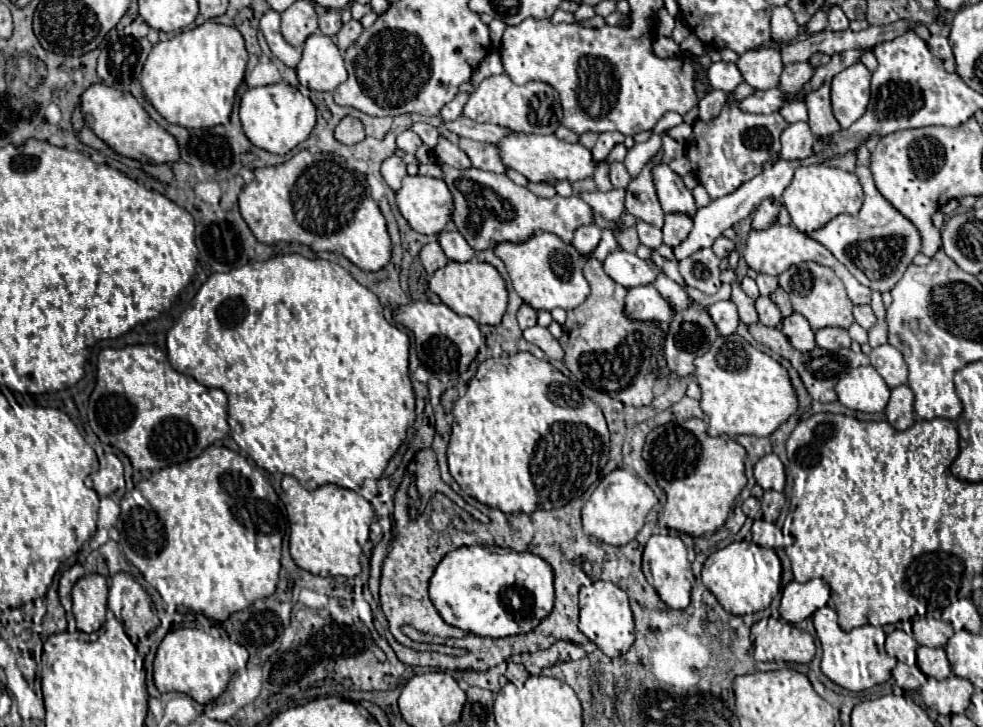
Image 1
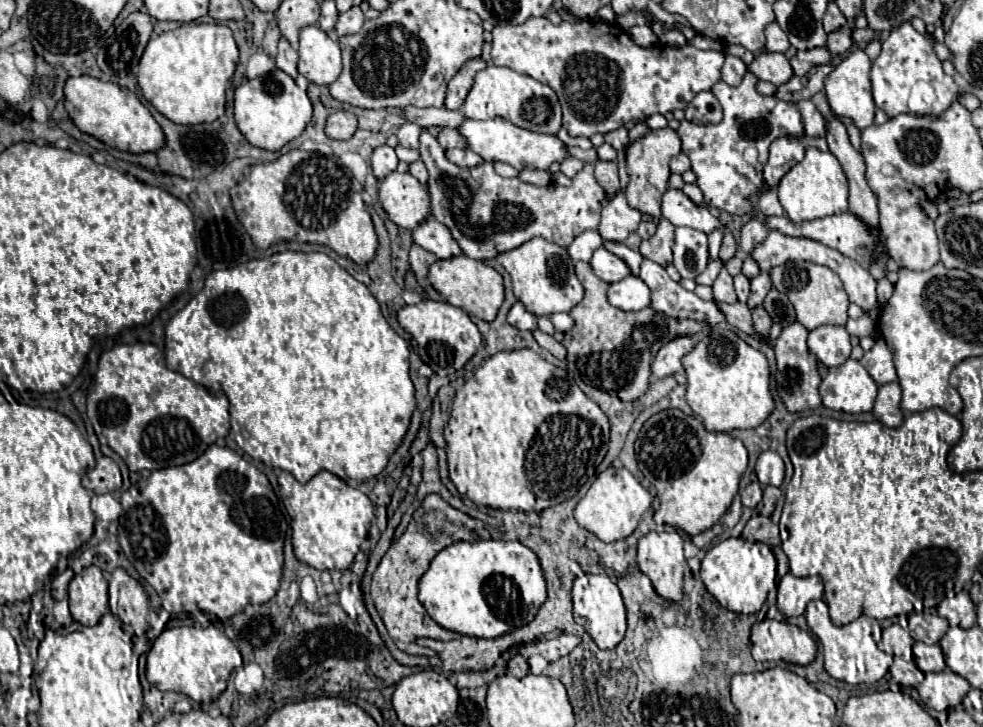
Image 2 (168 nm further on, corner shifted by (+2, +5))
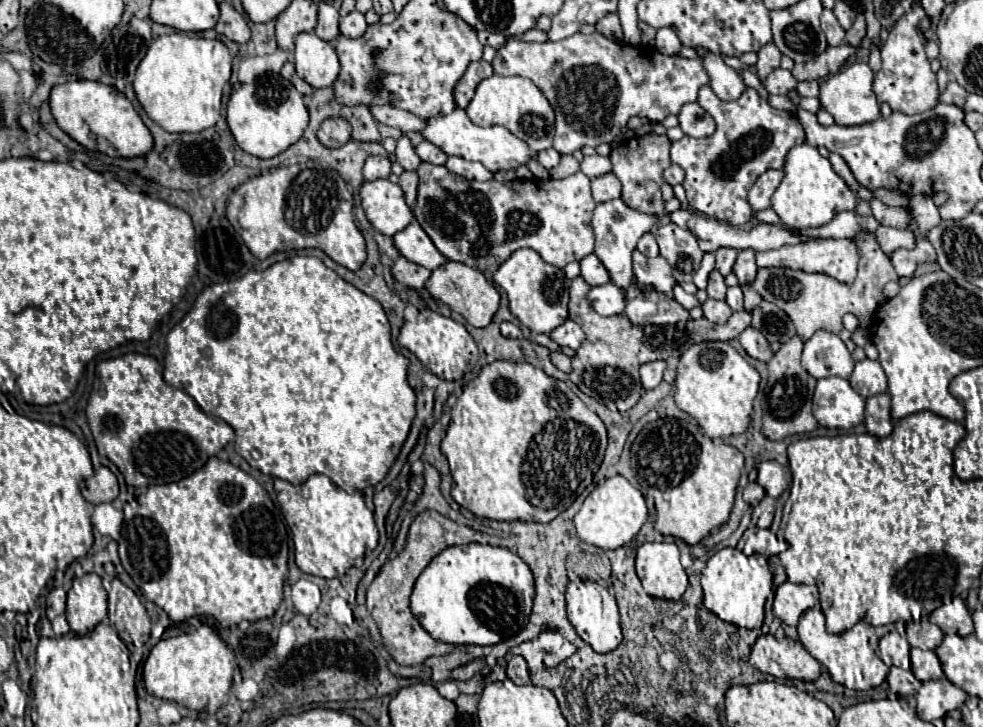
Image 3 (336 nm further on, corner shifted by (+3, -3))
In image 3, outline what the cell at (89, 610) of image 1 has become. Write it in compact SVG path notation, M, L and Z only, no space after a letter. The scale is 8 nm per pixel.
M84 574L82 578L74 578L72 588L68 590L68 606L66 606L66 620L70 624L71 631L76 634L88 634L94 630L96 624L108 618L108 593L102 586L102 580L98 574Z

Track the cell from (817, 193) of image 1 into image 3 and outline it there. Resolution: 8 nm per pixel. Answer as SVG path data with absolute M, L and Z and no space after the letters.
M798 144L790 148L784 162L784 178L772 196L772 208L788 228L804 230L830 222L842 210L854 210L860 202L858 194L832 170L828 158L810 144Z

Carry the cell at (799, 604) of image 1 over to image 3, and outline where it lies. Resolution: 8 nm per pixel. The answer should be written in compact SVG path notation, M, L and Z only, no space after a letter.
M782 582L776 588L774 596L774 616L780 618L784 624L796 626L802 612L818 604L818 588L808 584L794 584L794 582Z

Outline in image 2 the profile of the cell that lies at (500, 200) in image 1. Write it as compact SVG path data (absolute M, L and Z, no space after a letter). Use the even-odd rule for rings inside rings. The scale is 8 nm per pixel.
M421 130L421 160L429 170L429 194L431 214L443 222L453 238L459 242L463 254L475 260L495 258L501 252L513 250L523 242L541 236L567 248L575 236L589 228L599 226L599 210L605 198L605 190L593 176L593 166L585 168L573 178L569 188L561 184L547 184L535 188L519 178L503 178L495 174L489 162L483 162L471 170L459 168L445 158L445 150L429 130ZM463 170L463 174L459 174Z

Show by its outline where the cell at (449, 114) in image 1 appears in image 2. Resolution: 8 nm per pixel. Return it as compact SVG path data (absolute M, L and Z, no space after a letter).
M473 58L451 78L451 82L447 86L447 98L445 98L447 110L459 110L463 106L465 96L469 94L469 90L473 86L475 74L483 68L487 68L487 64L481 58Z

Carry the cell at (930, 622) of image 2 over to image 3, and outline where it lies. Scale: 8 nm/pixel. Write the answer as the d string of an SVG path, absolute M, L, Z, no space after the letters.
M912 622L906 624L906 638L910 646L922 648L922 650L934 650L940 646L944 634L936 624L930 624L926 630L922 630L922 624L916 622L916 630L912 630Z

